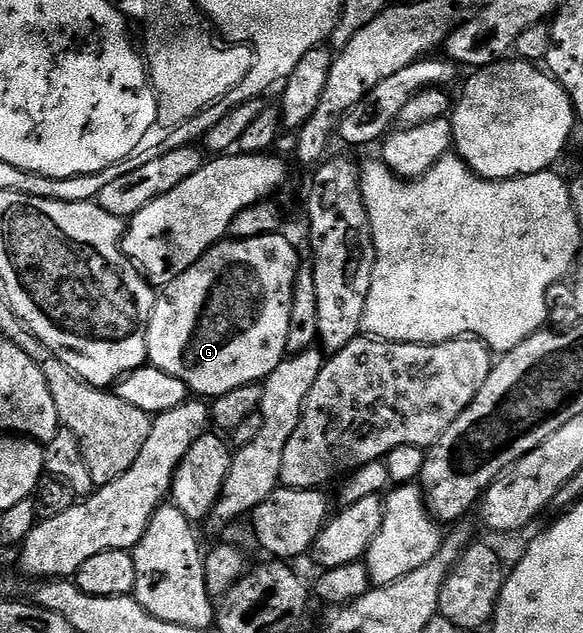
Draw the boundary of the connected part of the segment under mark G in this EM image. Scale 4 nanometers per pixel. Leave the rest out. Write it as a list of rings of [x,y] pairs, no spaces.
[[[284,233],[217,243],[193,267],[186,269],[186,273],[179,275],[176,280],[157,294],[156,304],[152,310],[152,316],[148,322],[148,332],[146,333],[148,363],[153,367],[162,369],[162,373],[170,373],[170,377],[178,377],[187,385],[189,392],[196,394],[197,391],[200,394],[197,396],[200,397],[215,397],[222,393],[230,393],[230,389],[238,389],[267,379],[270,373],[274,373],[274,369],[278,369],[278,365],[286,357],[288,350],[286,333],[290,333],[290,309],[292,308],[292,294],[296,284],[296,273],[301,266],[299,263],[300,259],[296,256],[296,247],[284,236]]]

